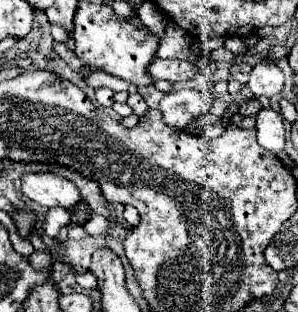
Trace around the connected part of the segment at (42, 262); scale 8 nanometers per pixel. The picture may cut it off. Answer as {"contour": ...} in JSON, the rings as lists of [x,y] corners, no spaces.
{"contour":[[[32,253],[32,255],[28,257],[28,261],[32,263],[32,267],[44,269],[44,267],[52,265],[52,255],[50,255],[50,253]]]}

